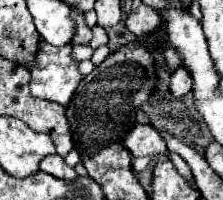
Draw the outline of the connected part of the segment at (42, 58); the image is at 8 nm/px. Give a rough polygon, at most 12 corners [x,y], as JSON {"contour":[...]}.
{"contour":[[39,39],[33,97],[67,105],[81,81],[73,45]]}

